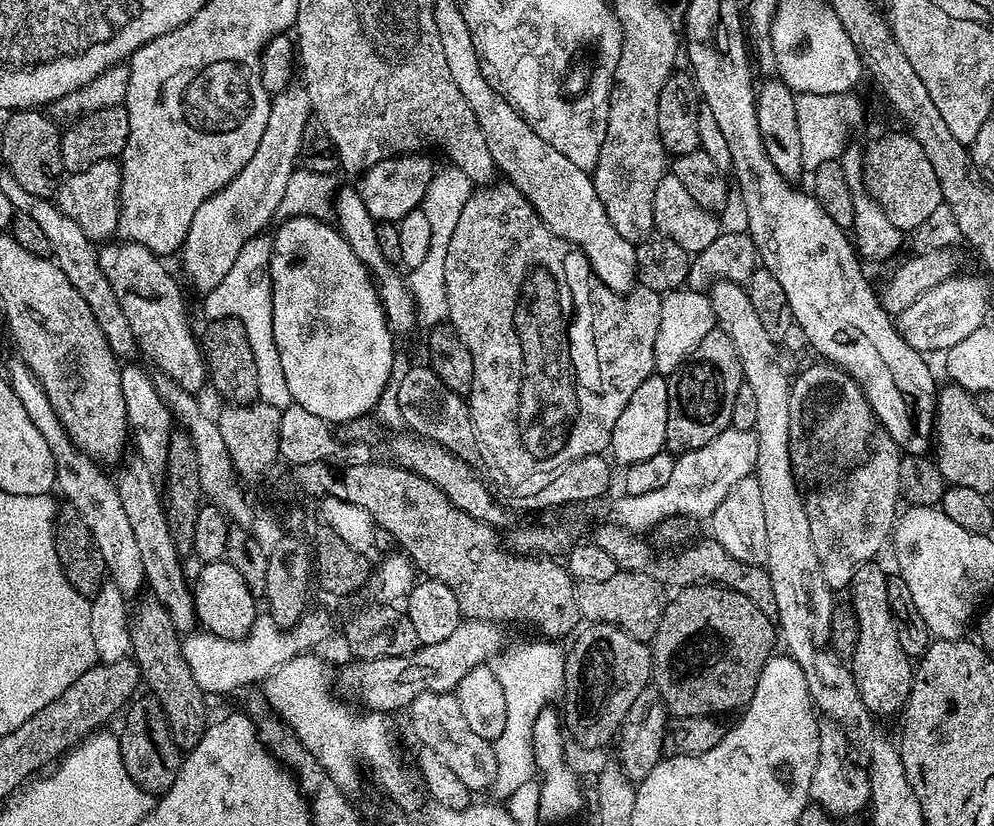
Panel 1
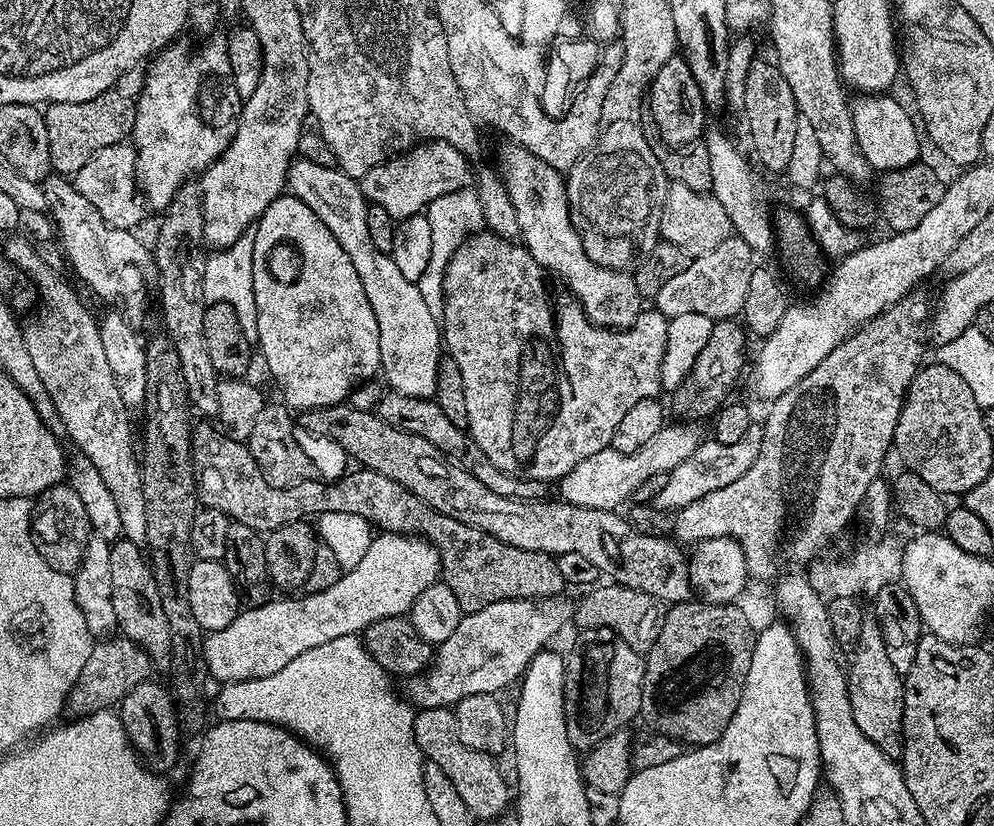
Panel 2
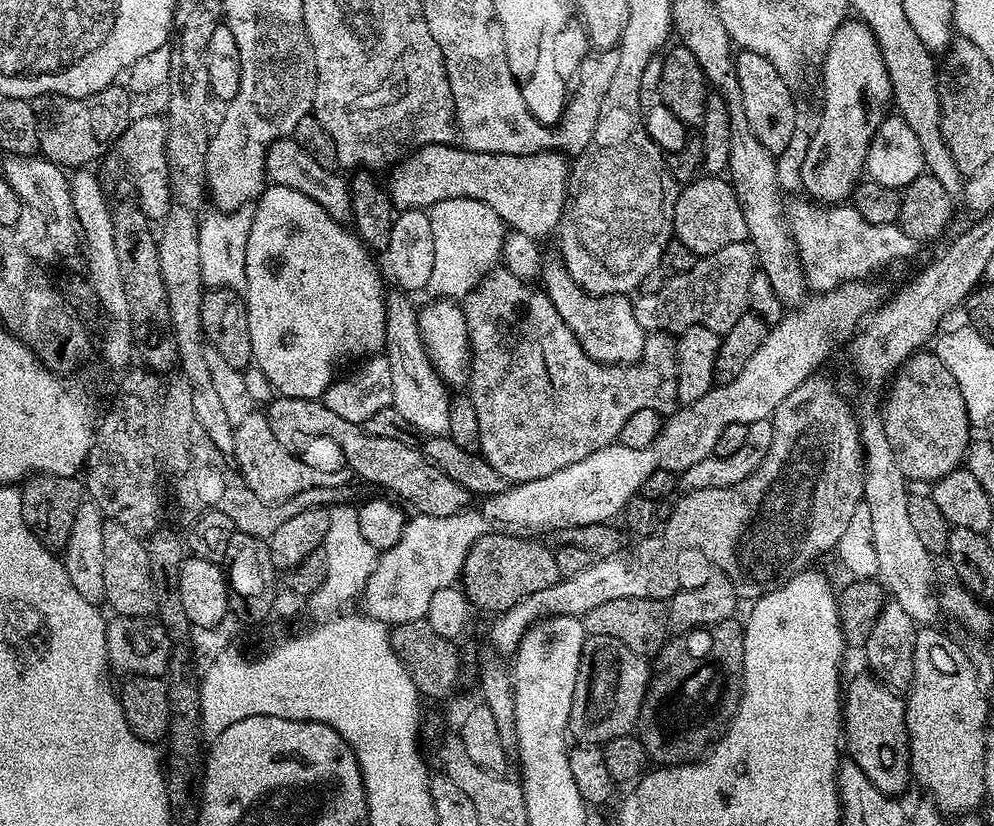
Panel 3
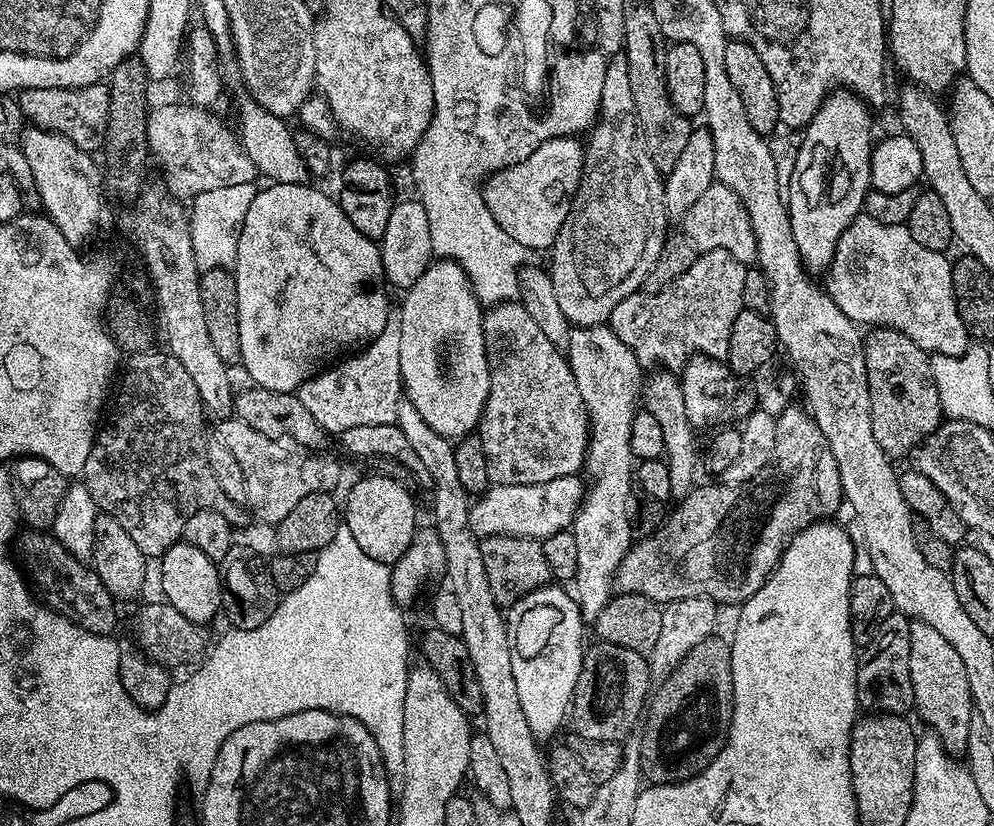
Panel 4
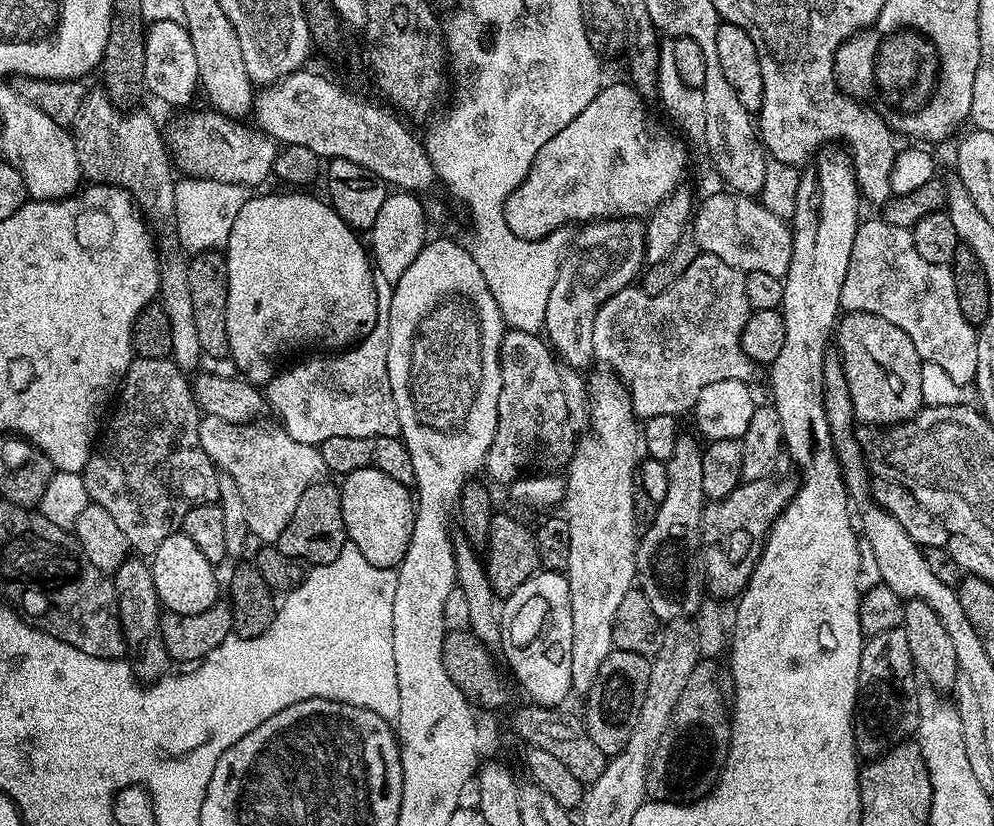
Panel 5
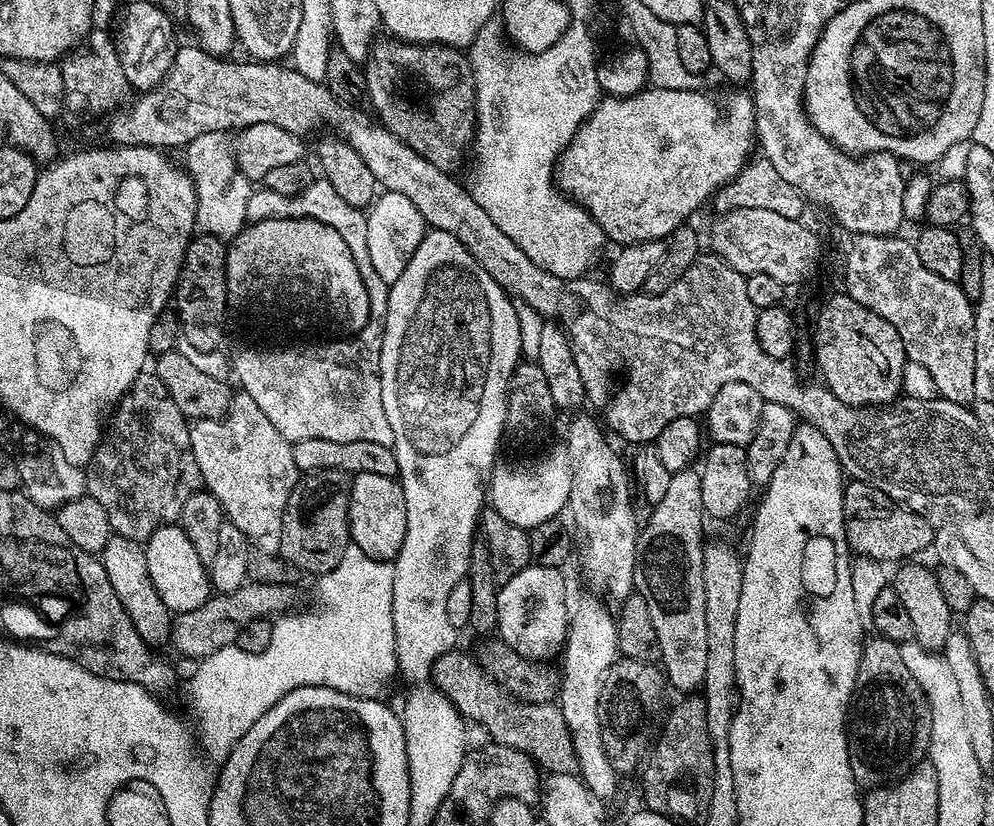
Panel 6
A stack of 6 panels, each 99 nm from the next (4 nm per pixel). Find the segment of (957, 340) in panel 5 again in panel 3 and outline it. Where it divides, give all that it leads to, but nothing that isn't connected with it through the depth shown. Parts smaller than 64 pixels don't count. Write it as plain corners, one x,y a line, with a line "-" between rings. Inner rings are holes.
803,198
788,204
786,219
796,251
800,254
805,285
814,292
828,292
910,257
917,243
895,224
872,224
851,204
821,205

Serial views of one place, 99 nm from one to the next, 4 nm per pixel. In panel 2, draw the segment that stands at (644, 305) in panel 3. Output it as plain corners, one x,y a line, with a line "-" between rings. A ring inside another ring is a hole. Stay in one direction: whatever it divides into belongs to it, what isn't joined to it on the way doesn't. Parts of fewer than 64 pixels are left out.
733,235
710,254
689,259
682,274
674,274
654,297
655,311
666,317
678,314
706,314
712,321
731,320
739,317
746,302
752,274
751,248
740,236

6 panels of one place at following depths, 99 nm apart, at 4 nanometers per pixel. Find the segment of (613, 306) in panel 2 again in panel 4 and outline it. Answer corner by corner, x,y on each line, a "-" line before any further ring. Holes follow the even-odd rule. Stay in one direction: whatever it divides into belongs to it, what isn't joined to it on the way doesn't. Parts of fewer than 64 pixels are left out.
608,326
573,327
566,351
574,382
588,411
588,459
586,472
592,475
584,499
572,521
571,532
578,541
578,570
574,581
574,599
585,621
595,621
606,602
614,595
616,571
631,550
634,537
628,503
634,499
634,457
630,450
630,424
642,396
642,365
639,358
617,338

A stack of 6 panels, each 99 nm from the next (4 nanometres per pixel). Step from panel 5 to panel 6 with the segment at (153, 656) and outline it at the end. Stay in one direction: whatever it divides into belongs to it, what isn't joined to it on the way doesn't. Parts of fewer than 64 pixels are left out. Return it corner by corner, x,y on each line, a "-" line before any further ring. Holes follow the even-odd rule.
113,534
104,547
102,563
106,578
110,578
110,586
114,586
114,594
118,594
118,602
122,602
122,610
126,610
126,614
130,614
130,622
134,622
134,630
142,634
152,649
160,650
164,643
167,645
171,641
174,614
166,602
158,598
158,590
154,590
154,582
150,582
144,550
145,545
141,541

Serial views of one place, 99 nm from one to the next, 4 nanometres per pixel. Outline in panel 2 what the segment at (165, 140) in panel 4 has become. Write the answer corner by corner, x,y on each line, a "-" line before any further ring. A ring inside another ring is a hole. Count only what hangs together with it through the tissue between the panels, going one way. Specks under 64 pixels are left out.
131,143
106,146
106,150
98,150
82,170
74,177
78,194
86,198
102,214
102,218
110,226
118,230
136,230
144,220
146,201
138,187
136,179
136,150

